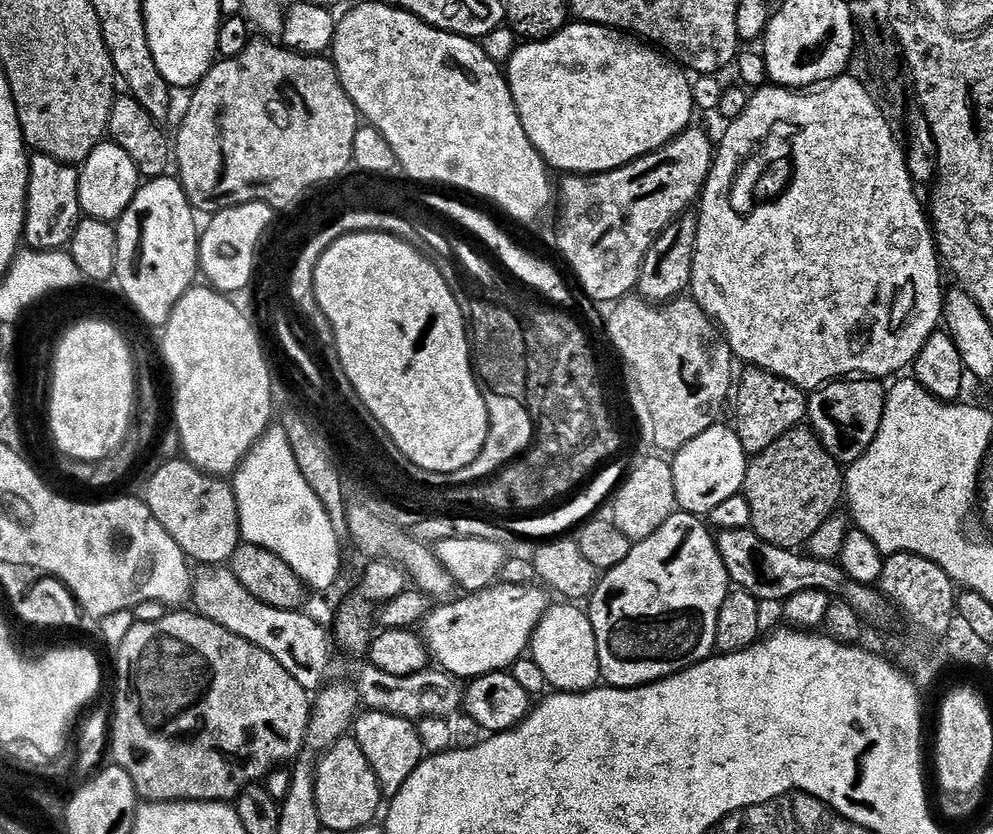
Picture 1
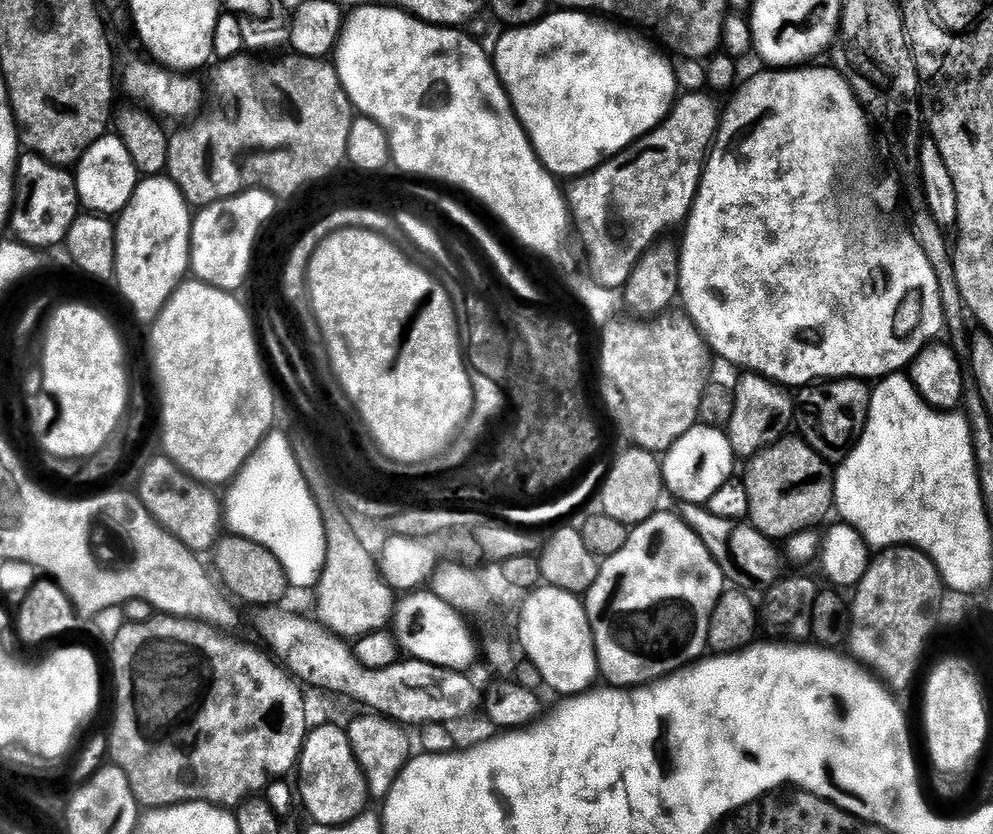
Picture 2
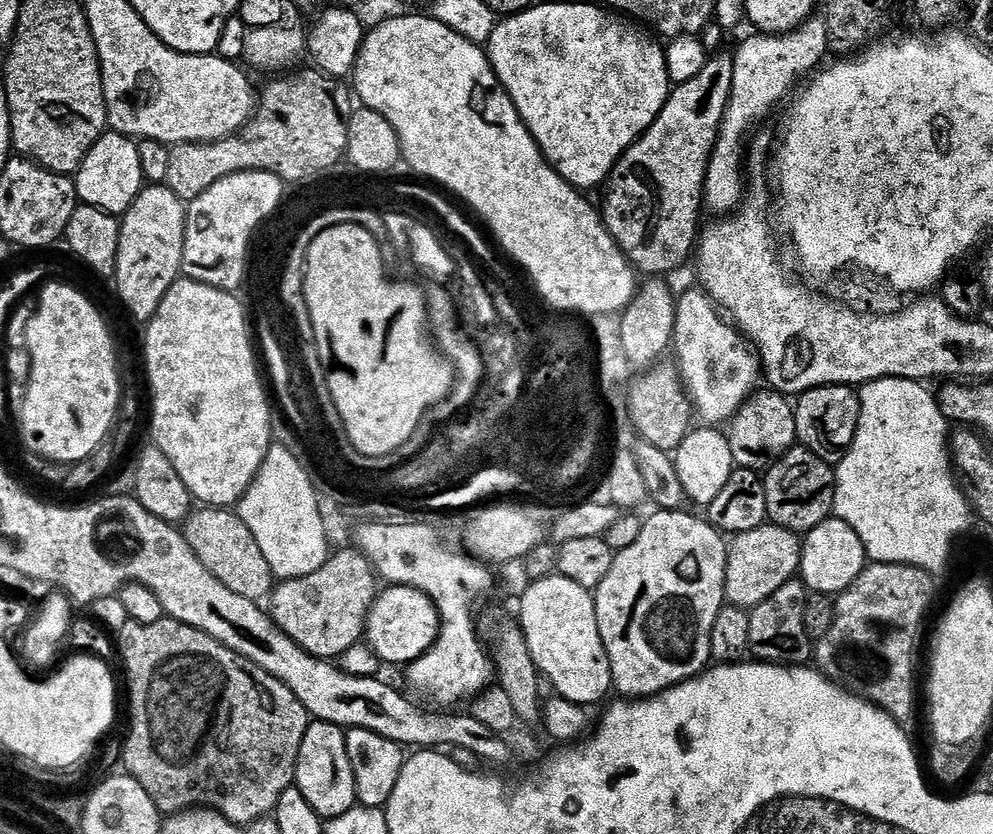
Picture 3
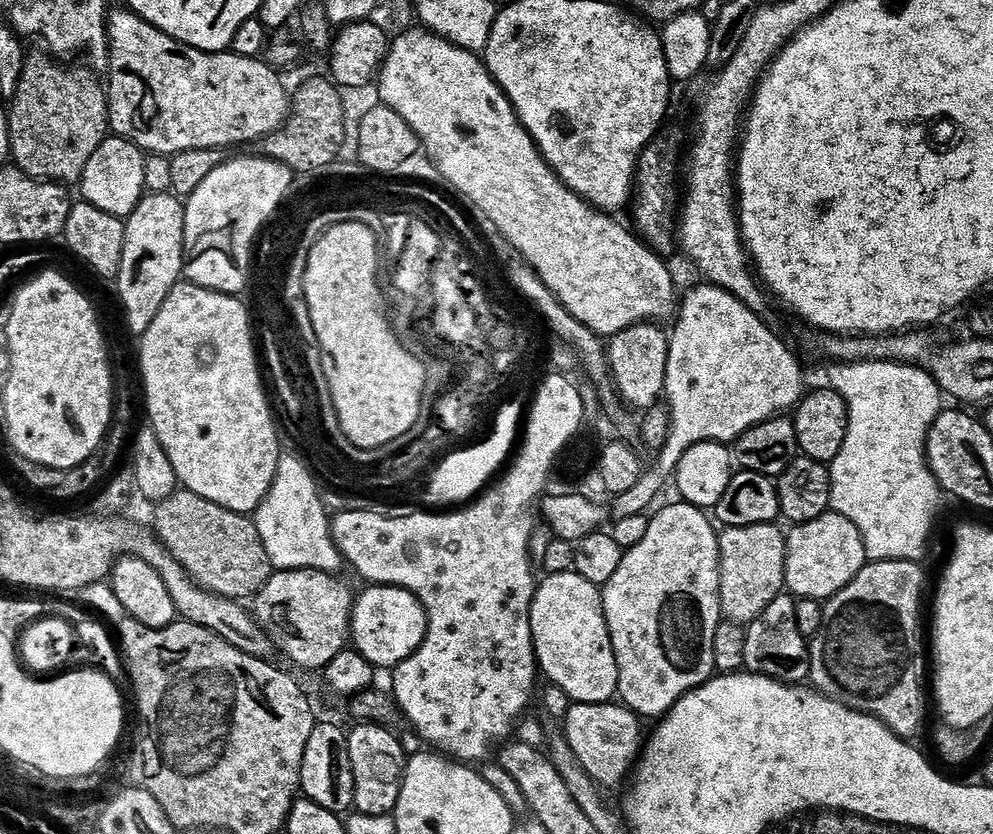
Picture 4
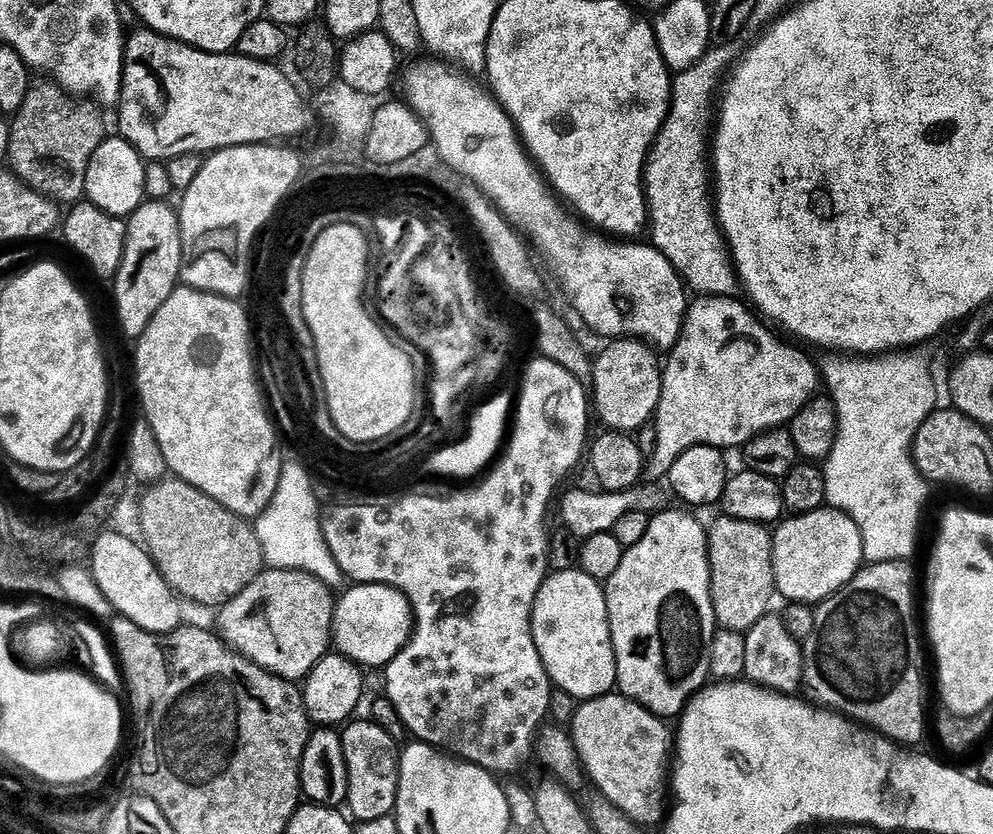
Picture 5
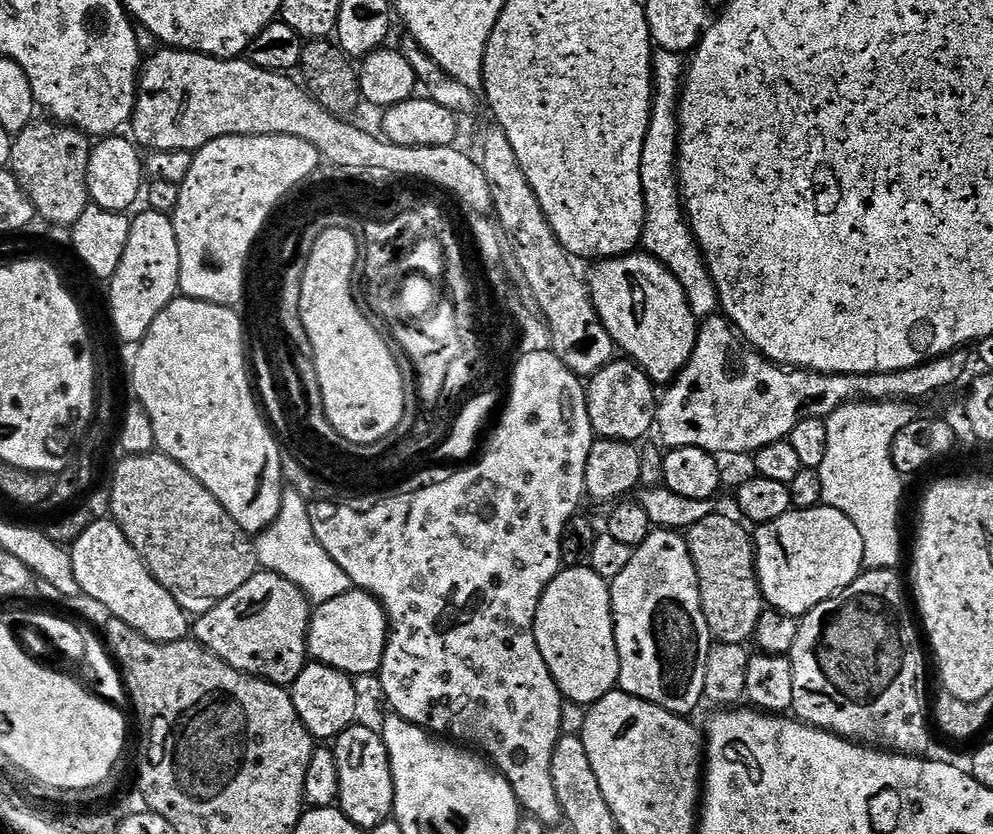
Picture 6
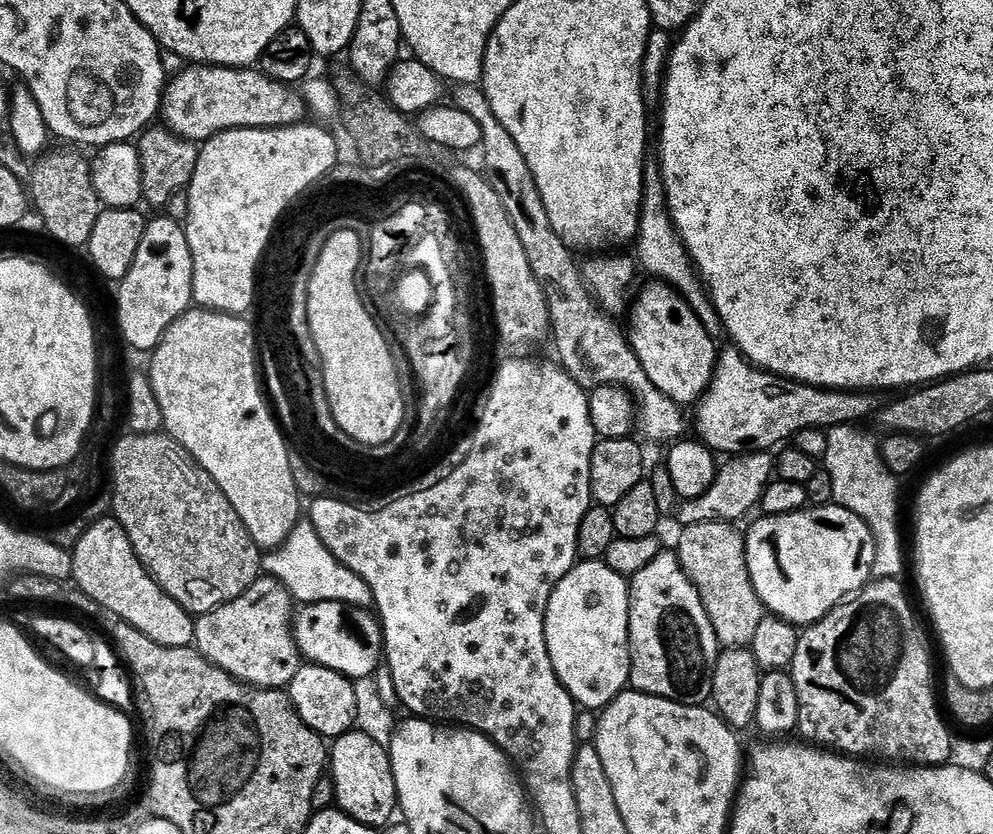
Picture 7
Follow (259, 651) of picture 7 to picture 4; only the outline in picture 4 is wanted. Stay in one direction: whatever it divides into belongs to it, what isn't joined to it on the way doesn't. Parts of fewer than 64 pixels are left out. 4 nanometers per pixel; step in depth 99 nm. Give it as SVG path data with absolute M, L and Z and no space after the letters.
M309 568L276 570L251 601L257 624L268 635L275 651L281 652L290 663L323 670L339 652L345 651L352 630L354 591L340 578Z

